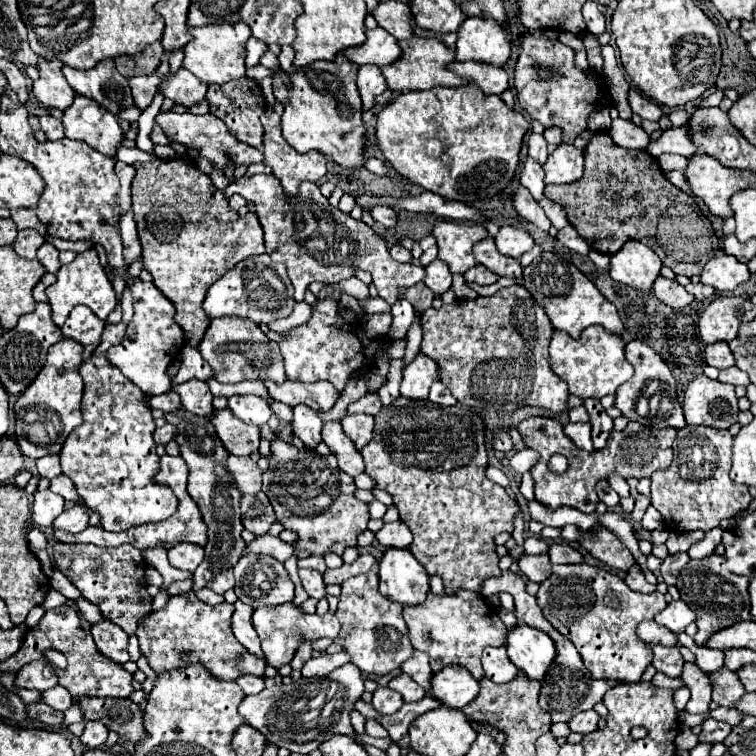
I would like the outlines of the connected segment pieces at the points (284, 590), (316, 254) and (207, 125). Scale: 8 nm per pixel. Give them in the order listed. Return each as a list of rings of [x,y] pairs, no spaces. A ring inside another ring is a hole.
[[[245,554],[235,564],[235,594],[241,602],[257,606],[279,606],[291,602],[295,586],[281,562],[269,556]]]
[[[253,174],[233,181],[224,190],[228,199],[239,194],[255,204],[261,228],[265,232],[265,250],[273,262],[283,262],[287,266],[287,276],[295,288],[295,300],[301,302],[307,286],[315,280],[323,284],[337,284],[343,278],[351,278],[357,270],[369,270],[379,296],[393,304],[399,300],[399,288],[413,286],[425,278],[425,270],[413,264],[395,262],[389,254],[387,244],[379,234],[375,234],[365,222],[345,216],[339,208],[333,208],[327,198],[319,192],[315,182],[301,182],[295,196],[287,196],[279,180],[271,174]],[[277,206],[289,206],[287,210],[277,210]],[[321,230],[331,230],[331,238],[323,238]]]
[[[169,110],[169,112],[159,112],[157,118],[155,118],[155,122],[163,128],[163,132],[167,134],[169,140],[179,142],[179,144],[185,144],[187,148],[197,148],[197,150],[201,152],[199,156],[209,158],[209,160],[215,162],[215,166],[221,168],[221,170],[225,168],[225,164],[227,164],[229,160],[233,160],[233,162],[237,162],[237,164],[245,164],[245,166],[257,164],[257,162],[263,160],[263,152],[261,152],[261,150],[257,150],[257,148],[253,148],[253,146],[249,146],[249,144],[243,144],[243,142],[239,142],[237,138],[233,138],[233,136],[229,134],[227,126],[223,126],[223,122],[221,122],[219,118],[215,118],[213,114],[195,116],[195,114],[191,114],[191,112],[177,114],[177,112]]]

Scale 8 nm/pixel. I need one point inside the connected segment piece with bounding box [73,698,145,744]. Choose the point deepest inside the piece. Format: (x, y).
(120, 714)

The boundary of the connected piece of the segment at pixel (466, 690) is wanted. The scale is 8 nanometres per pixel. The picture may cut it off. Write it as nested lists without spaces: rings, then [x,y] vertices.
[[[445,666],[433,674],[431,696],[447,708],[463,708],[479,694],[479,682],[461,666]]]

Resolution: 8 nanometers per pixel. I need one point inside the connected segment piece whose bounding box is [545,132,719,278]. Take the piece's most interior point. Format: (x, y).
(623, 195)

